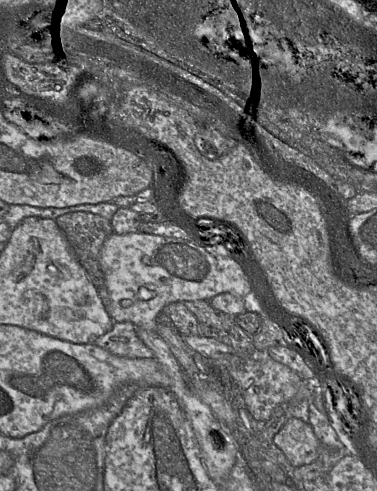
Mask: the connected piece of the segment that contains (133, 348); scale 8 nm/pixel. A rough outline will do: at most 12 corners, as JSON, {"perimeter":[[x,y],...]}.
{"perimeter":[[129,321],[115,322],[93,344],[126,358],[153,358]]}

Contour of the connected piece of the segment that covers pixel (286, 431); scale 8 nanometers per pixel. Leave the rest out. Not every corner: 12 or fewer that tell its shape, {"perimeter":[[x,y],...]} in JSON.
{"perimeter":[[289,417],[275,445],[298,468],[321,455],[308,422]]}

